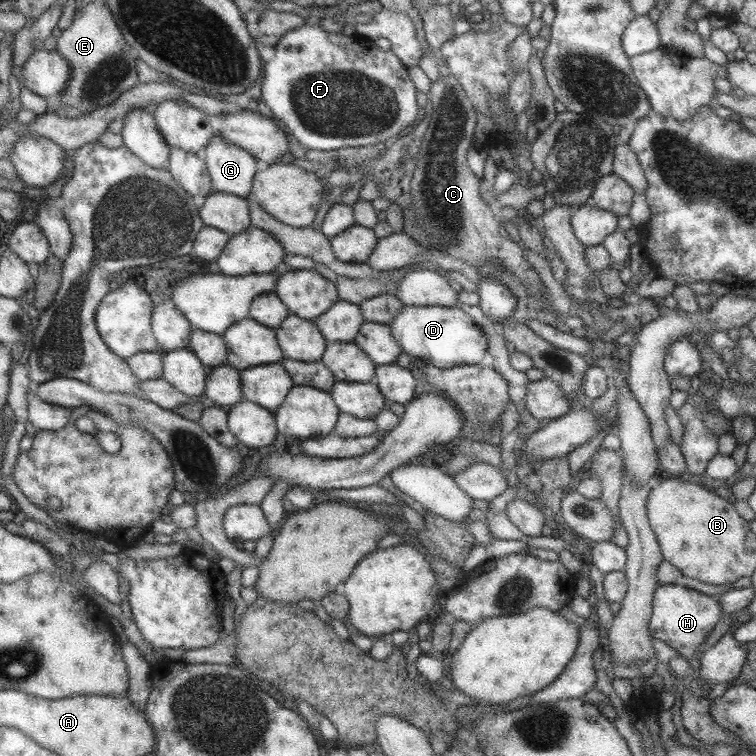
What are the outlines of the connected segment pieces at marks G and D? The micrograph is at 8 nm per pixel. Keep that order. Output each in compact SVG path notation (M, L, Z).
M213 132L211 140L201 150L212 192L223 192L245 198L250 195L256 159L245 150L229 144Z
M406 306L387 324L401 350L437 368L477 365L486 353L486 336L465 311L456 307Z

